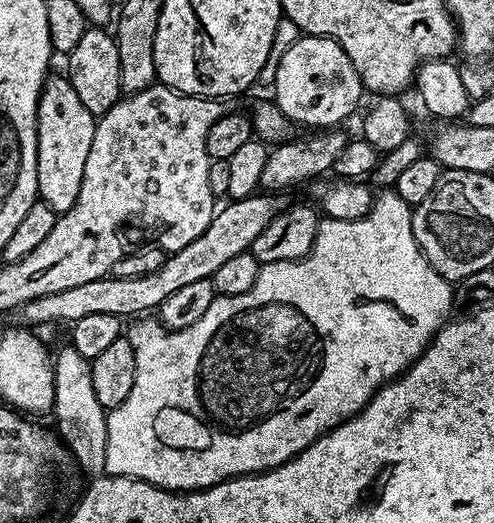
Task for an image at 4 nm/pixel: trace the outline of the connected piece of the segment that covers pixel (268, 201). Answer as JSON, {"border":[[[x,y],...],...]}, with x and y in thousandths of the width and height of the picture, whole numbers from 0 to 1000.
{"border":[[[540,365],[510,367],[504,377],[490,377],[478,384],[462,382],[460,394],[445,398],[437,405],[435,417],[423,426],[423,434],[415,434],[415,442],[407,442],[407,449],[399,449],[399,457],[391,457],[391,465],[379,465],[374,472],[354,476],[346,486],[332,489],[326,511],[318,511],[318,518],[310,518],[302,526],[285,526],[283,530],[229,530],[215,528],[204,533],[188,533],[188,541],[164,541],[164,549],[140,549],[140,556],[115,556],[107,564],[83,564],[75,572],[59,572],[59,579],[40,583],[34,598],[47,604],[45,620],[55,625],[73,625],[71,621],[103,621],[109,614],[136,614],[134,618],[150,618],[156,610],[172,610],[172,602],[229,602],[243,610],[279,608],[283,602],[298,602],[304,595],[320,593],[326,579],[334,579],[334,572],[342,572],[342,564],[350,564],[350,556],[358,556],[366,549],[377,549],[383,541],[399,541],[399,533],[433,532],[439,511],[449,511],[464,495],[472,495],[472,488],[488,488],[502,482],[512,465],[512,457],[520,457],[520,449],[528,449],[528,442],[536,442],[536,434],[545,434],[545,426],[553,426],[553,419],[575,400],[583,398],[585,384],[579,375],[551,373]]]}

